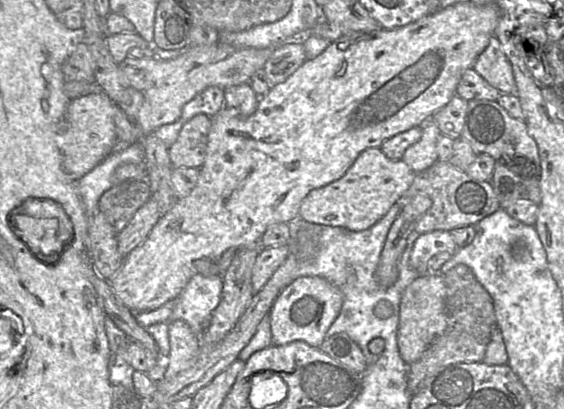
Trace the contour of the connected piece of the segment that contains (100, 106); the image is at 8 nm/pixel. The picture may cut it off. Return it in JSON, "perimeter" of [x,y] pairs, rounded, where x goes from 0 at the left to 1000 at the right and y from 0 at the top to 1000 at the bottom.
{"perimeter":[[[183,222],[128,242],[119,264],[122,315],[103,335],[110,406],[121,433],[138,445],[202,364],[209,337],[202,303],[207,257]]]}

